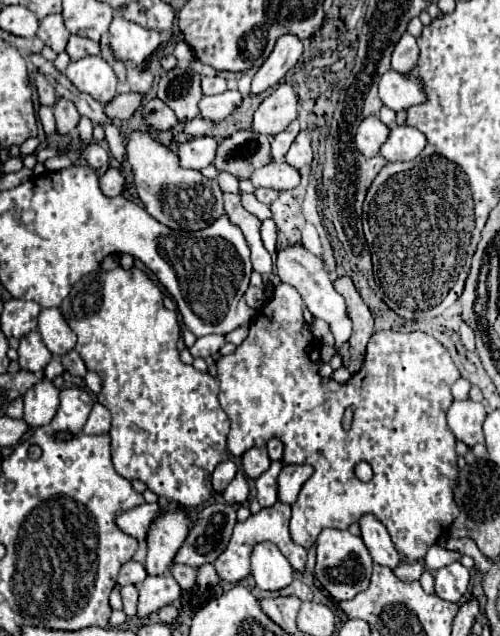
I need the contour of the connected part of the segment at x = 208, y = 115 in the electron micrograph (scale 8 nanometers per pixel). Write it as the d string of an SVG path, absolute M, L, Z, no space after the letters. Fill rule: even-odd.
M225 91L221 95L203 97L199 101L201 117L209 121L223 121L229 117L237 107L241 105L241 93L239 91Z

